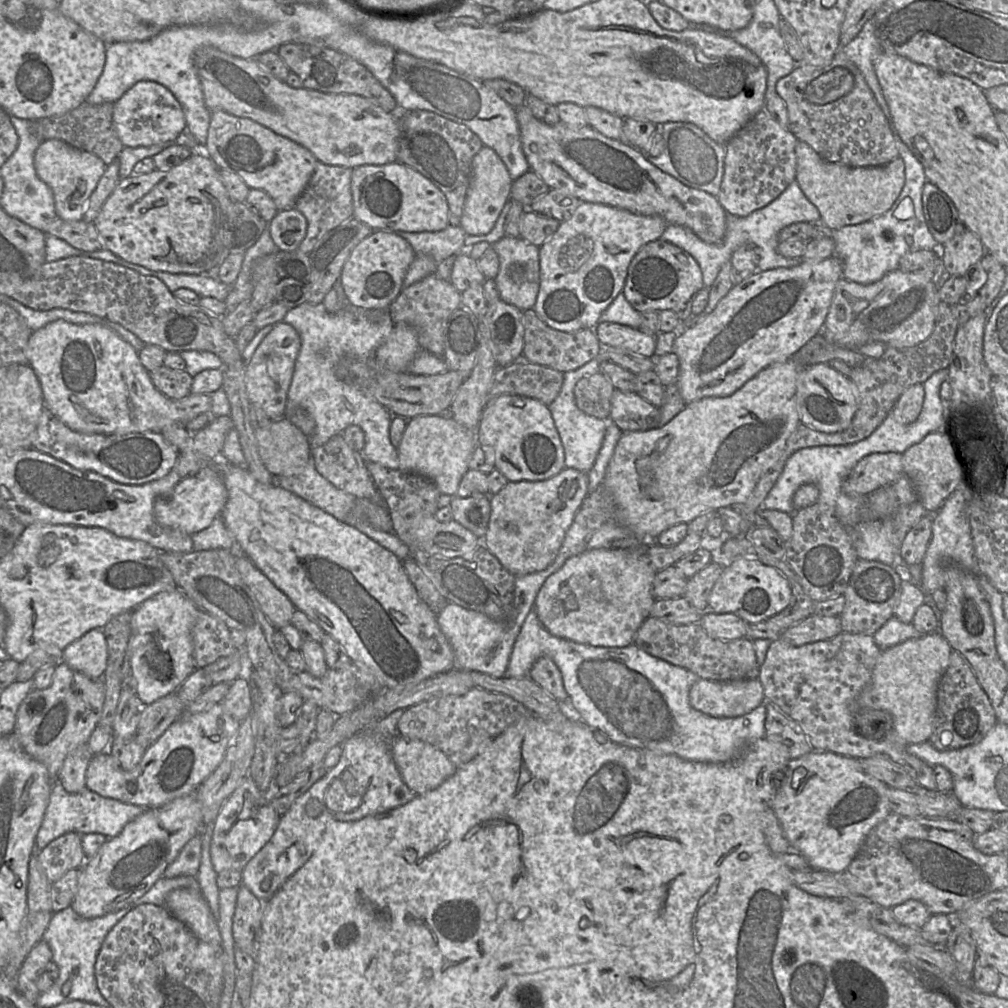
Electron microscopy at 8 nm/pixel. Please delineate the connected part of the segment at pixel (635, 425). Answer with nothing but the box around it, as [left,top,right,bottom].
[609,389,659,432]

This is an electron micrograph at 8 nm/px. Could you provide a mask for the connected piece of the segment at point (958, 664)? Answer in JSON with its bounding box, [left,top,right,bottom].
[928,650,997,751]

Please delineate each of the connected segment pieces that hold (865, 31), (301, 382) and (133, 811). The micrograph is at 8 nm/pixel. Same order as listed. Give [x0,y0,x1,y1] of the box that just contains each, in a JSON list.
[[839,19,892,124],[284,303,398,469],[35,782,144,851]]

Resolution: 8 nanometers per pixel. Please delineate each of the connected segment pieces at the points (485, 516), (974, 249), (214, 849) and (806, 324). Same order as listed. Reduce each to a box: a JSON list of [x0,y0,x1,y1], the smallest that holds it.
[[449,493,490,544],[932,228,987,276],[210,776,280,874],[672,255,842,404]]

